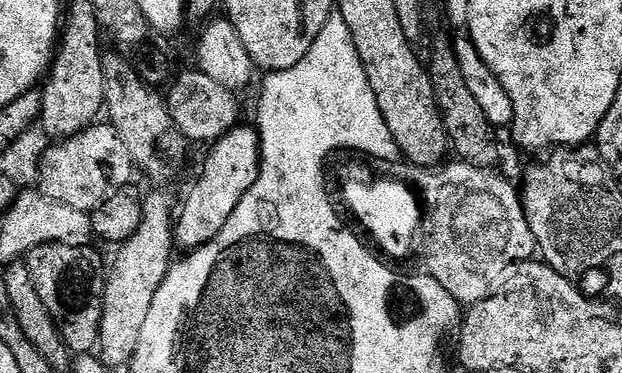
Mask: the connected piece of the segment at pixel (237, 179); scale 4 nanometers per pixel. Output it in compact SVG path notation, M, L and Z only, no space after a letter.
M238 125L208 148L209 156L201 167L201 176L193 183L185 204L180 204L175 219L175 243L182 252L197 251L207 245L231 221L231 213L243 201L247 189L255 185L261 172L261 133L256 126Z

